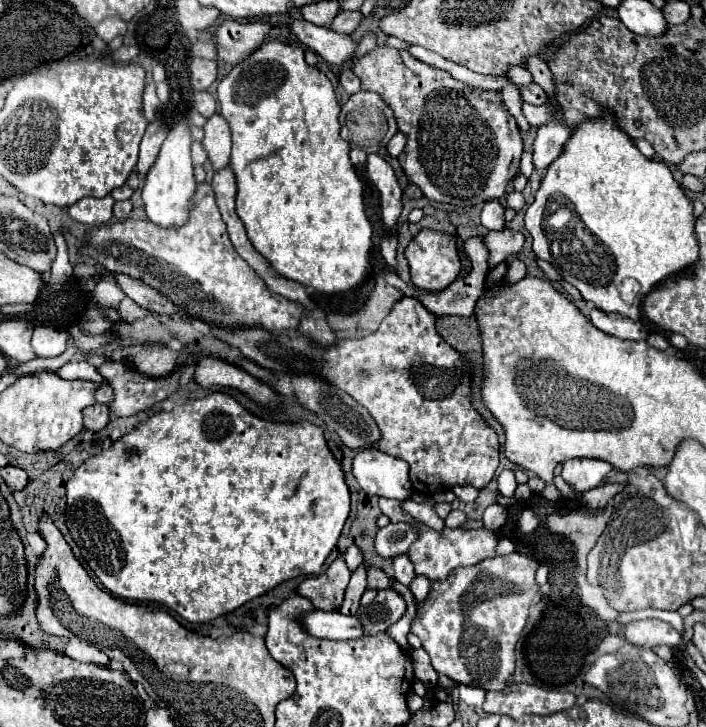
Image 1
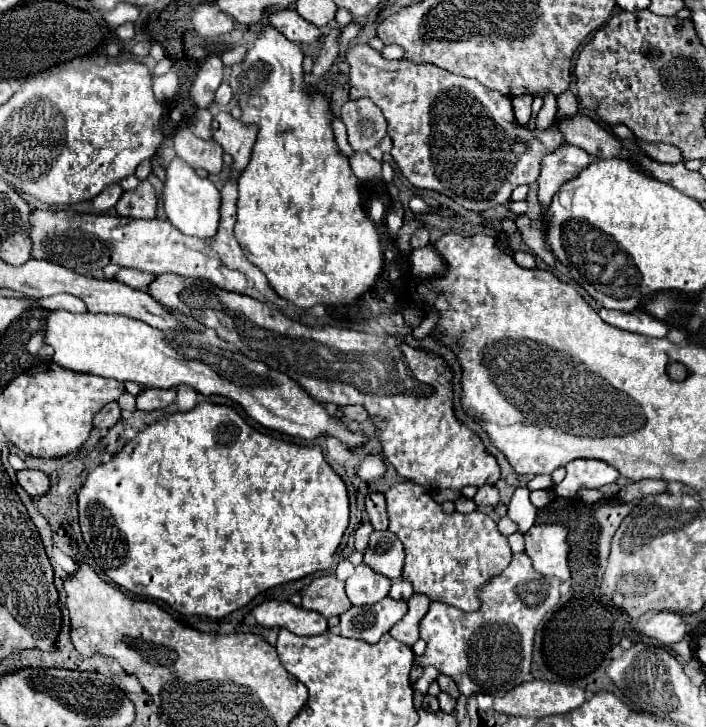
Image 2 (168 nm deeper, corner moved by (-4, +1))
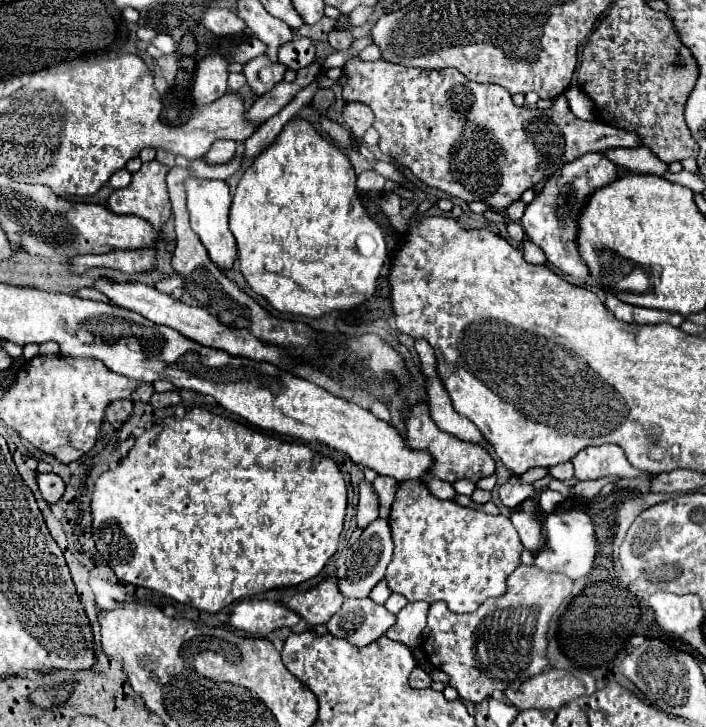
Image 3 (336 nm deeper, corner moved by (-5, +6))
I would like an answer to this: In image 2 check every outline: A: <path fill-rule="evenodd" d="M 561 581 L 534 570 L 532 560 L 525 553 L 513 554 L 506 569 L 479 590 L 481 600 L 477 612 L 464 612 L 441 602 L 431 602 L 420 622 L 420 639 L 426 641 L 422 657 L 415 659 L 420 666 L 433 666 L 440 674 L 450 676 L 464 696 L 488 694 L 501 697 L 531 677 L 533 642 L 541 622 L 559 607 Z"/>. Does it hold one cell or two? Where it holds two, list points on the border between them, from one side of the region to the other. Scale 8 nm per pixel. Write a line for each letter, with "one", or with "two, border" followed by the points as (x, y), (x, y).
A: one

